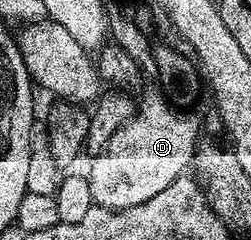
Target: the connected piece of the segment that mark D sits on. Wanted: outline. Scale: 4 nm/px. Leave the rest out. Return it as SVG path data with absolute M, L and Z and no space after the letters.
M160 92L152 93L140 99L142 102L134 109L133 117L118 128L101 151L92 155L87 177L94 206L108 210L135 208L135 204L159 196L171 180L182 177L190 169L202 123L196 113L179 110L169 105Z

